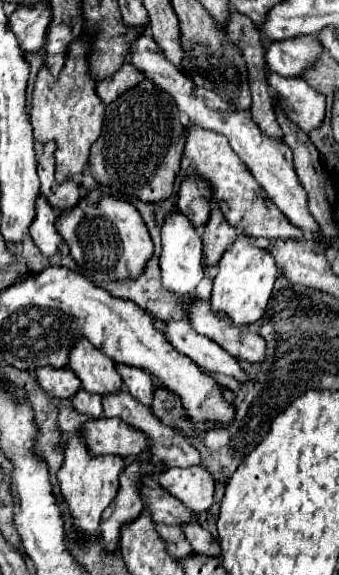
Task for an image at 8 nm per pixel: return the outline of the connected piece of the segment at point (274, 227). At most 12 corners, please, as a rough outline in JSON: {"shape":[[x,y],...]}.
{"shape":[[186,129],[192,167],[230,225],[298,239],[220,133]]}

